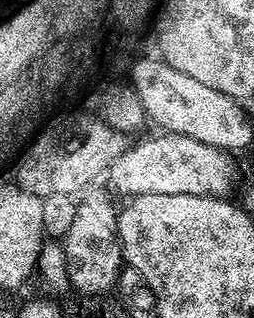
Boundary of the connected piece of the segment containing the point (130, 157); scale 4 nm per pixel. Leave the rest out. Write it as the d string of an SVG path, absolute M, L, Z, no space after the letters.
M160 133L160 138L151 138L140 146L132 145L125 151L110 168L109 179L111 186L123 197L123 200L140 198L142 194L192 194L206 198L221 198L230 195L231 185L235 182L235 174L231 171L232 155L228 151L211 147L209 144L199 143L187 135Z

